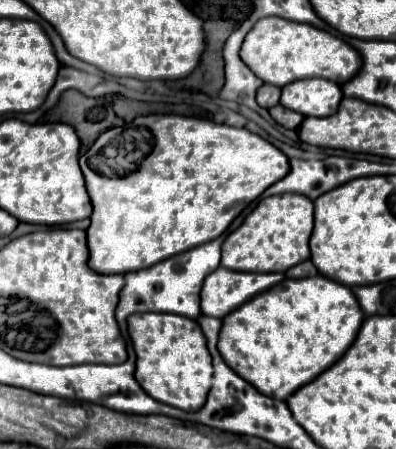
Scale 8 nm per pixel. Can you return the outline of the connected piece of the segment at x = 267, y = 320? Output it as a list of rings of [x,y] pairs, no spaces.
[[[323,275],[285,279],[223,317],[217,347],[223,361],[257,391],[287,399],[343,357],[363,319],[365,315],[347,285]]]

